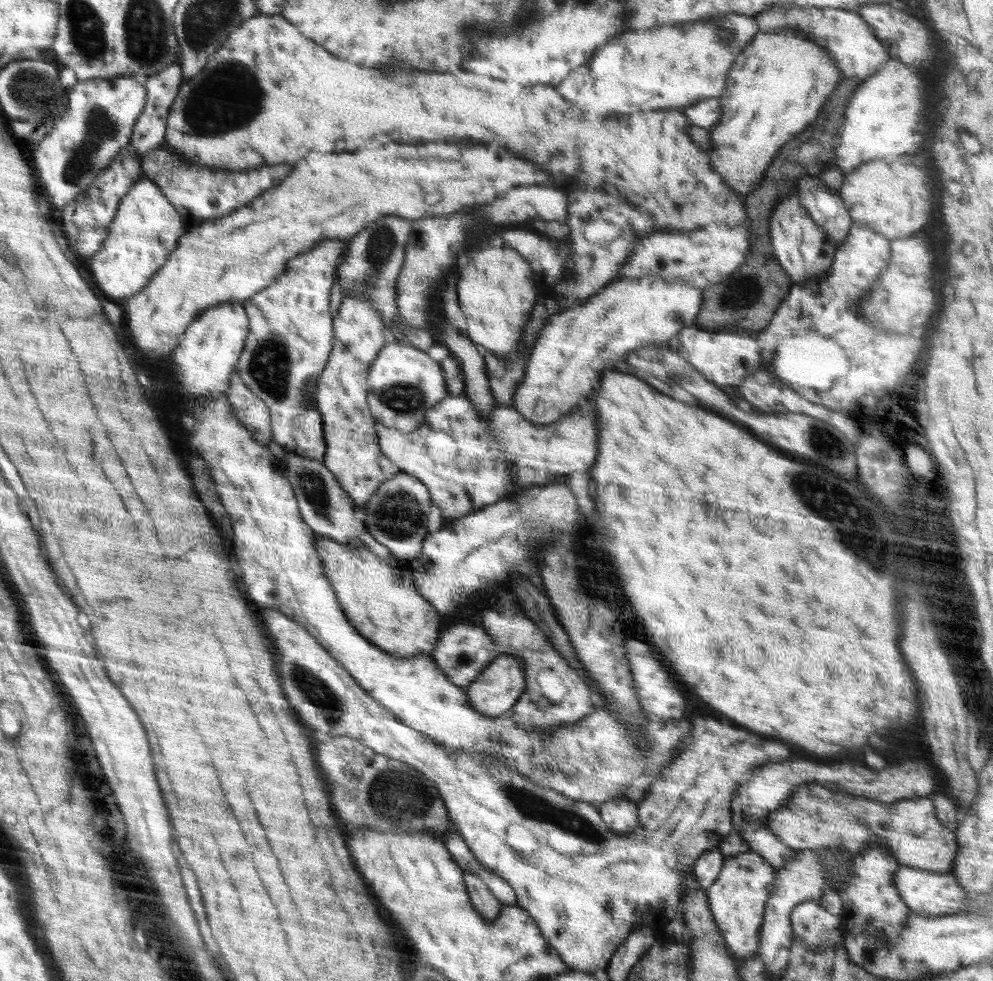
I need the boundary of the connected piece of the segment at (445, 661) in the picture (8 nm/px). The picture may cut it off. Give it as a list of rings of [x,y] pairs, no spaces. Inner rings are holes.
[[[460,624],[441,631],[432,657],[448,680],[456,686],[466,688],[499,654],[501,654],[499,646],[486,631],[472,624]]]

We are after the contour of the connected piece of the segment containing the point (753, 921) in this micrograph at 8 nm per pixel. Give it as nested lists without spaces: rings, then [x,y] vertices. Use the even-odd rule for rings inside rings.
[[[746,851],[744,854],[738,854],[724,860],[722,870],[716,877],[716,882],[707,888],[709,909],[722,935],[727,949],[734,958],[752,958],[756,957],[759,950],[759,940],[761,935],[761,926],[763,921],[764,909],[768,897],[774,893],[776,869],[754,851]]]

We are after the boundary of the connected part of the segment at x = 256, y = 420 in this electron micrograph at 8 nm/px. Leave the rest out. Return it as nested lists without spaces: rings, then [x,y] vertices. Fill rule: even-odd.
[[[236,372],[231,375],[225,396],[236,420],[247,427],[258,444],[268,447],[268,442],[274,438],[269,408],[264,401],[250,392]]]

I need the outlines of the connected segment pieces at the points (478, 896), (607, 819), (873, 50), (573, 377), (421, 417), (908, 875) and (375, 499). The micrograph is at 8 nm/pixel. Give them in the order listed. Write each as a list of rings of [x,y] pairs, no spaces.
[[[463,871],[463,879],[472,906],[485,920],[496,920],[501,903],[493,896],[486,884],[470,871]]]
[[[613,798],[599,806],[598,811],[610,833],[627,836],[634,833],[638,827],[637,807],[637,804],[628,798]]]
[[[778,4],[770,10],[753,15],[760,32],[778,32],[783,28],[795,28],[807,35],[807,40],[825,48],[836,61],[842,78],[867,79],[890,58],[884,45],[876,38],[872,27],[856,11],[840,8],[814,8],[782,6]]]
[[[644,275],[639,279],[620,279],[603,287],[584,303],[576,305],[572,310],[552,315],[544,324],[535,340],[526,364],[524,379],[512,395],[512,408],[529,422],[537,425],[555,423],[570,414],[577,404],[586,401],[594,392],[598,378],[612,364],[622,360],[630,351],[640,348],[665,345],[668,339],[677,335],[682,328],[694,326],[695,318],[700,310],[702,289],[684,282],[682,279],[661,279],[652,275]]]
[[[386,329],[385,345],[378,352],[370,366],[367,403],[375,421],[400,432],[414,432],[426,420],[429,409],[449,395],[440,364],[422,350],[408,344],[396,342],[393,334]]]
[[[900,866],[894,873],[894,884],[904,904],[916,914],[924,916],[951,915],[967,907],[969,898],[959,885],[959,880],[951,873],[938,873],[920,870],[910,866]]]
[[[398,473],[394,478],[384,482],[376,493],[374,493],[366,502],[366,507],[361,510],[362,518],[365,522],[367,532],[370,533],[374,540],[383,544],[393,556],[409,561],[421,551],[425,536],[429,534],[427,529],[428,514],[432,506],[428,488],[417,480],[415,476],[408,473]]]

